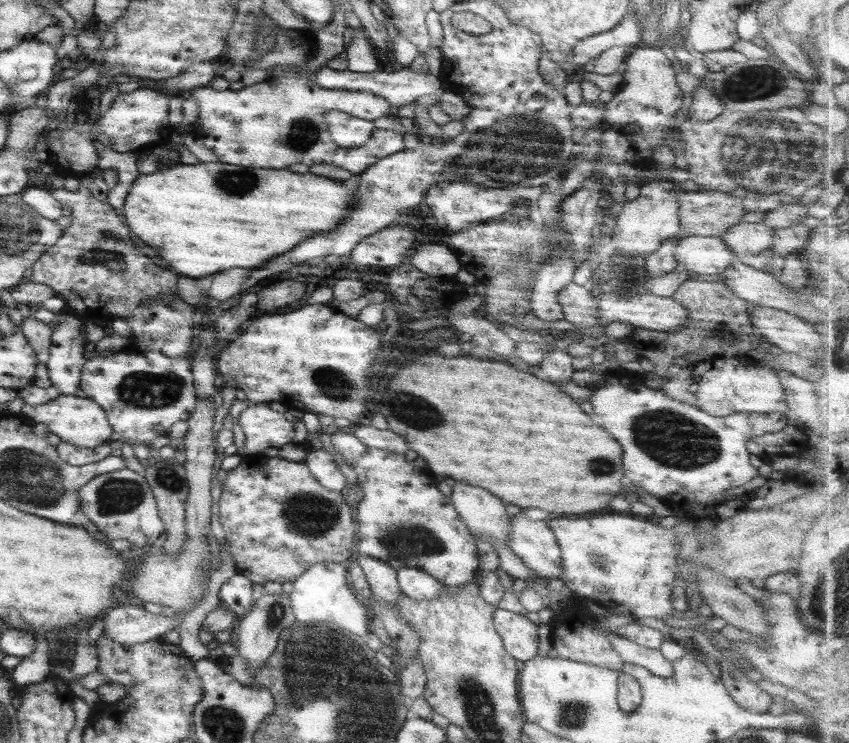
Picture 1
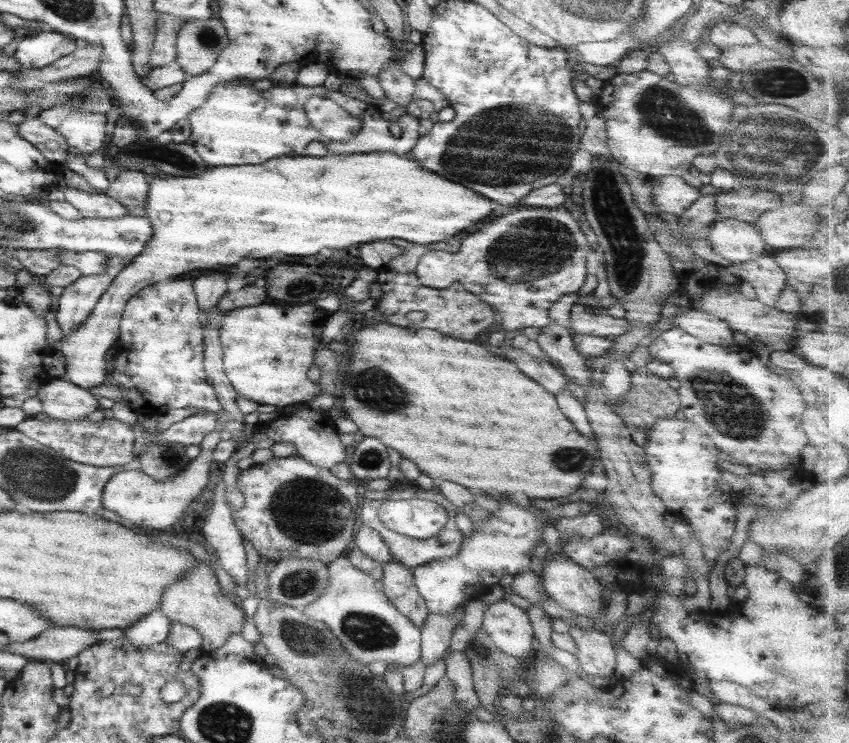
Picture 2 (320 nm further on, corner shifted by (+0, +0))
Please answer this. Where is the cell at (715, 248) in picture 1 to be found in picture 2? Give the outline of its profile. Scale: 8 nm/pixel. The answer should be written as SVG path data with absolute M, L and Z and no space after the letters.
M734 218L715 220L707 227L705 239L711 250L732 264L757 258L767 249L753 223Z

